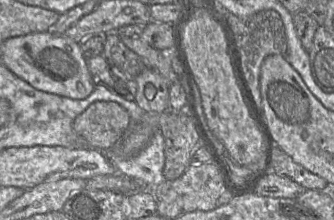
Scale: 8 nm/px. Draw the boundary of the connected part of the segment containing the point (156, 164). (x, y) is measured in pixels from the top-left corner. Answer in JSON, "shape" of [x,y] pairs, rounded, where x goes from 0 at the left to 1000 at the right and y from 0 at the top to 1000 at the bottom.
{"shape":[[[470,591],[446,655],[413,705],[341,736],[353,786],[422,832],[431,855],[458,855],[494,823],[488,768],[494,750],[491,627]]]}

